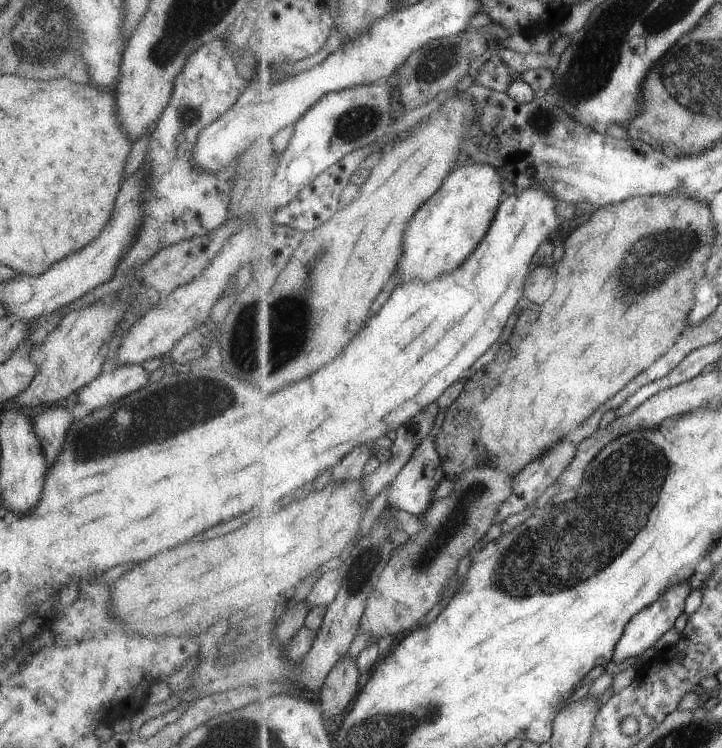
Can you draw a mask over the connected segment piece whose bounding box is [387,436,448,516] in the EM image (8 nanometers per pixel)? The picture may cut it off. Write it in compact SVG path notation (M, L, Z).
M427 436L413 453L411 460L405 464L401 474L390 484L387 503L393 508L399 508L401 511L409 512L413 516L422 516L435 499L433 494L439 484L448 478L443 470L443 460L439 456L439 444L436 444L437 437Z

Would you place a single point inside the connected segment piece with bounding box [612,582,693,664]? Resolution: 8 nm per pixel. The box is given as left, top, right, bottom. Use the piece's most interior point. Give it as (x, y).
(647, 627)

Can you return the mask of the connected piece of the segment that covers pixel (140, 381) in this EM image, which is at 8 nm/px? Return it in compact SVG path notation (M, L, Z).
M116 365L106 368L91 382L76 390L75 403L90 406L91 410L107 406L148 383L148 372L137 365Z

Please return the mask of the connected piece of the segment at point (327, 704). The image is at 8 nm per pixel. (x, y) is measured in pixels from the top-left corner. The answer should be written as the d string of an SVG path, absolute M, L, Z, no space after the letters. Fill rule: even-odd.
M346 654L339 664L329 672L320 691L320 703L323 705L323 720L343 724L347 712L353 707L361 691L361 672L357 659L352 660Z

